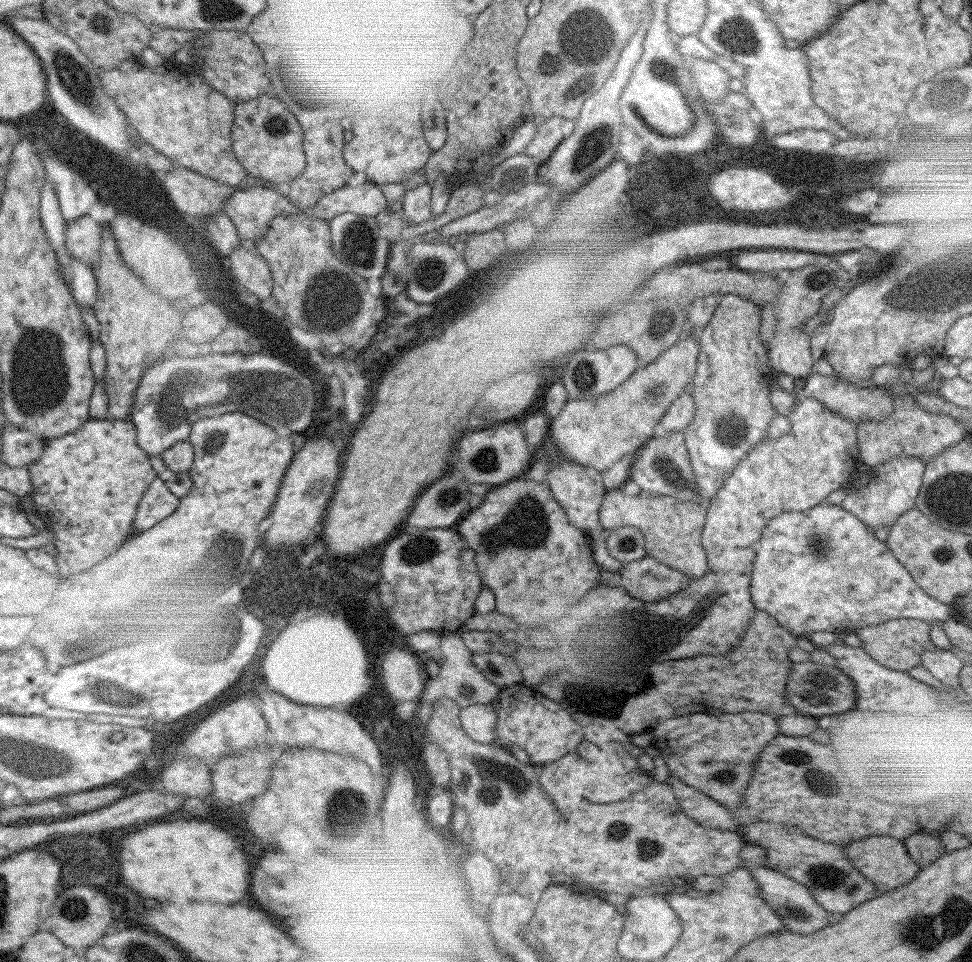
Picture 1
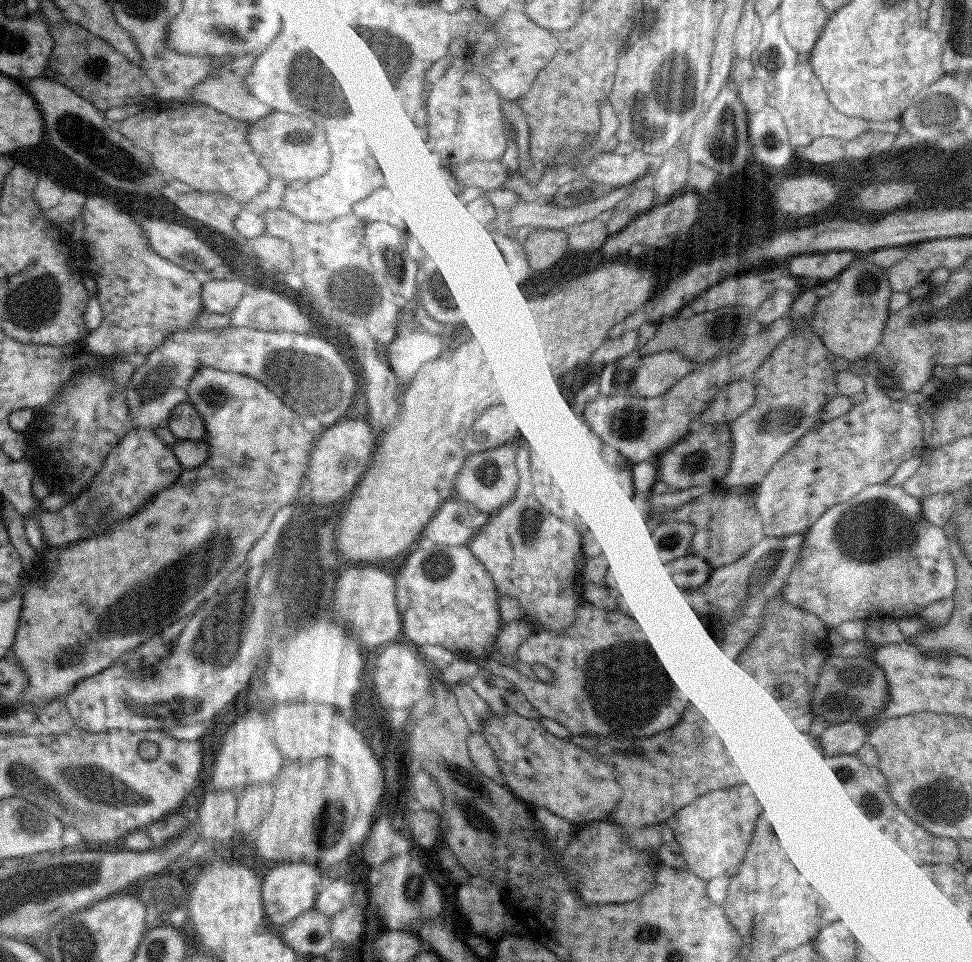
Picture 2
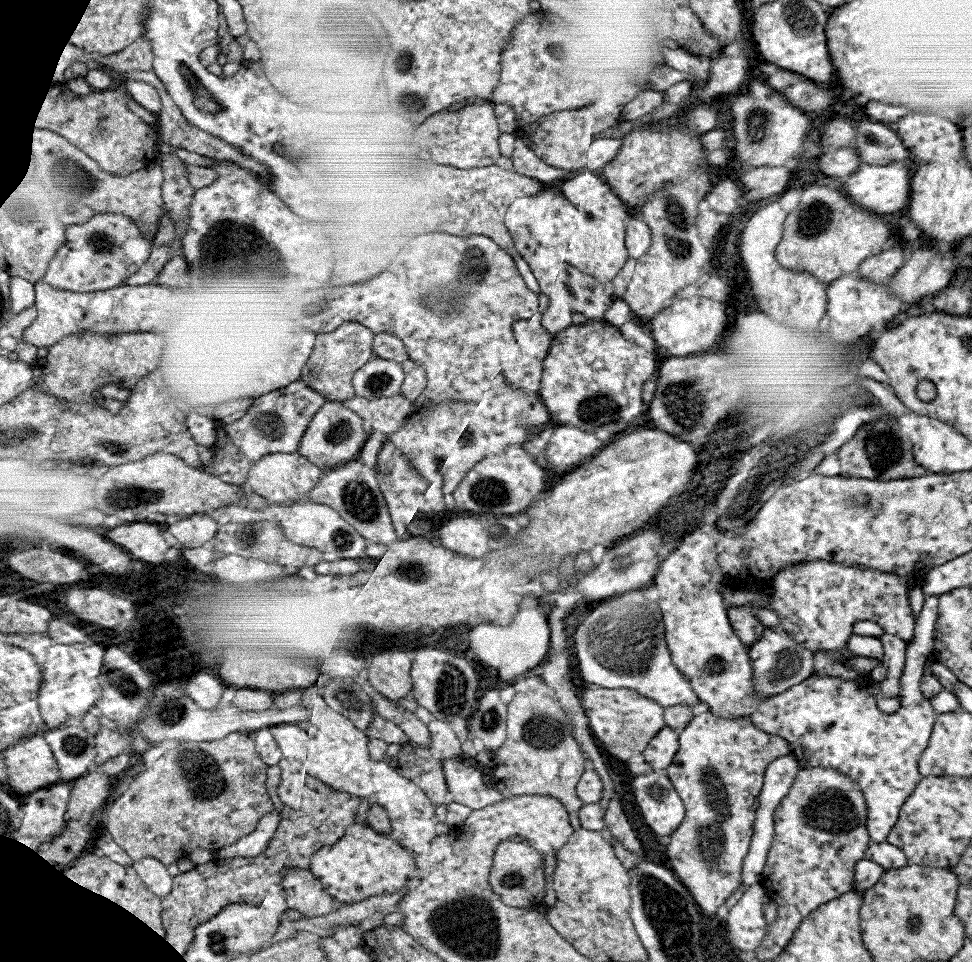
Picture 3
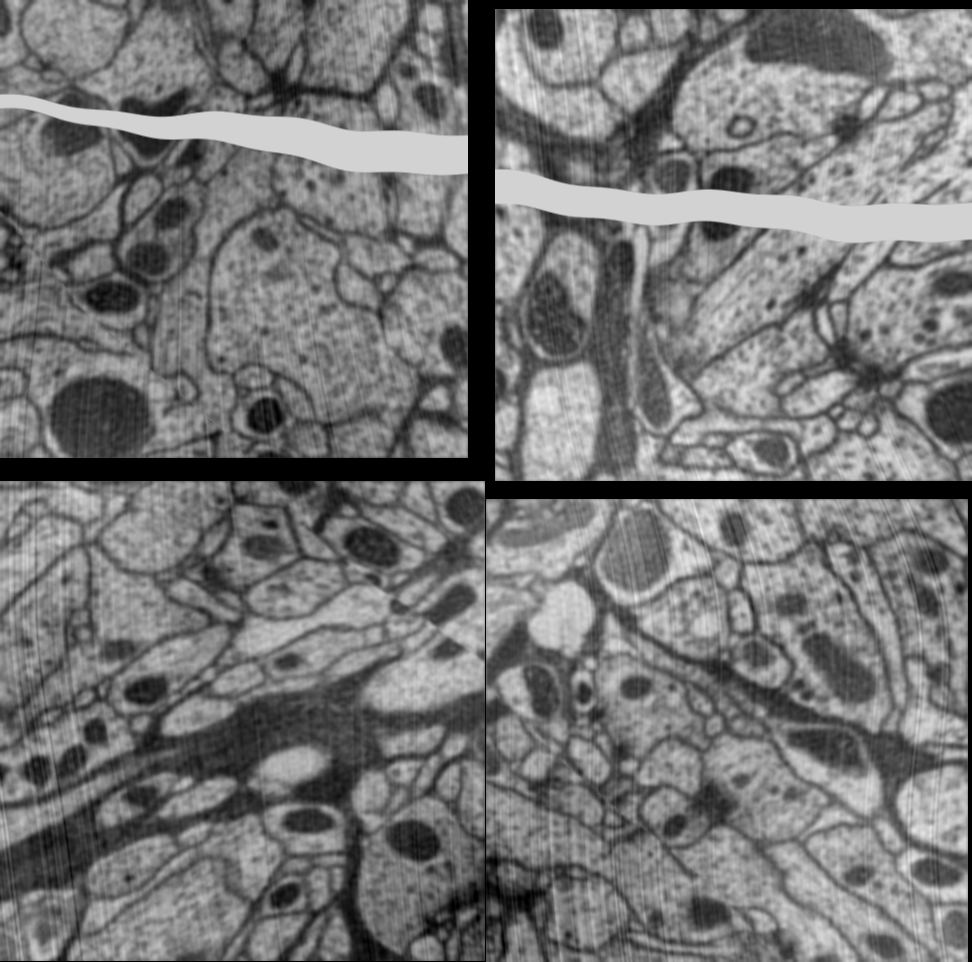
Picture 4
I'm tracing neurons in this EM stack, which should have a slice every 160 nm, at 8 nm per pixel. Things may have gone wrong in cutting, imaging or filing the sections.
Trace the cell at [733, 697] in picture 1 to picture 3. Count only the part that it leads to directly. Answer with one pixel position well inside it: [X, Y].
[435, 197]

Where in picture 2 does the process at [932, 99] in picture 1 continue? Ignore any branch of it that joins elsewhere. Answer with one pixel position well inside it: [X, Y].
[942, 104]

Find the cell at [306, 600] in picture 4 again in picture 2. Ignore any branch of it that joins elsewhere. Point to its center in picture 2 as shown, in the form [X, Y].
[736, 397]

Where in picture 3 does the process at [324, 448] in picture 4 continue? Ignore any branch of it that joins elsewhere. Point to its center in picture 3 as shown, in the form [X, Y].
[388, 415]

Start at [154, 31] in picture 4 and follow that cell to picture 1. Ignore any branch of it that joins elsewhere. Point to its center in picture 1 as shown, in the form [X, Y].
[801, 793]

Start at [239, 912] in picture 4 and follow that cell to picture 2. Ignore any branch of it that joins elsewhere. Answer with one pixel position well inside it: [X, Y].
[868, 60]

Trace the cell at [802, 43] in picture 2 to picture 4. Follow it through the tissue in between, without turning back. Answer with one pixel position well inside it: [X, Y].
[272, 940]

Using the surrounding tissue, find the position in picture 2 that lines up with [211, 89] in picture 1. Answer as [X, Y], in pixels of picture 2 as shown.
[223, 119]

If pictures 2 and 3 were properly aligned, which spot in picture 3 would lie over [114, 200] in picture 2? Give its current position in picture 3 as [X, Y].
[690, 882]

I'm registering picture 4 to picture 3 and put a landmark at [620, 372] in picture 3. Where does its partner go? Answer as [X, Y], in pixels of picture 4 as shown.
[448, 305]

